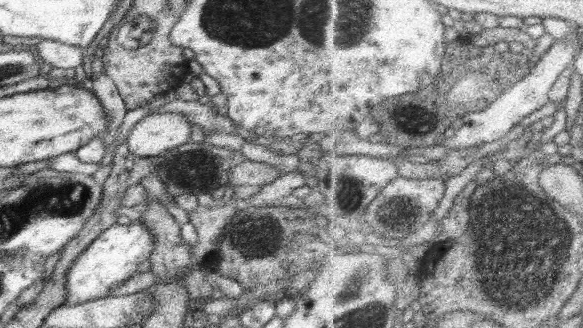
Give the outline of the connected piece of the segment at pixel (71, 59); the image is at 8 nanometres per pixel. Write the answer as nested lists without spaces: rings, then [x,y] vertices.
[[[42,40],[35,46],[35,53],[48,67],[60,68],[61,71],[73,71],[78,65],[83,65],[84,49],[77,46],[65,45],[58,41]]]

